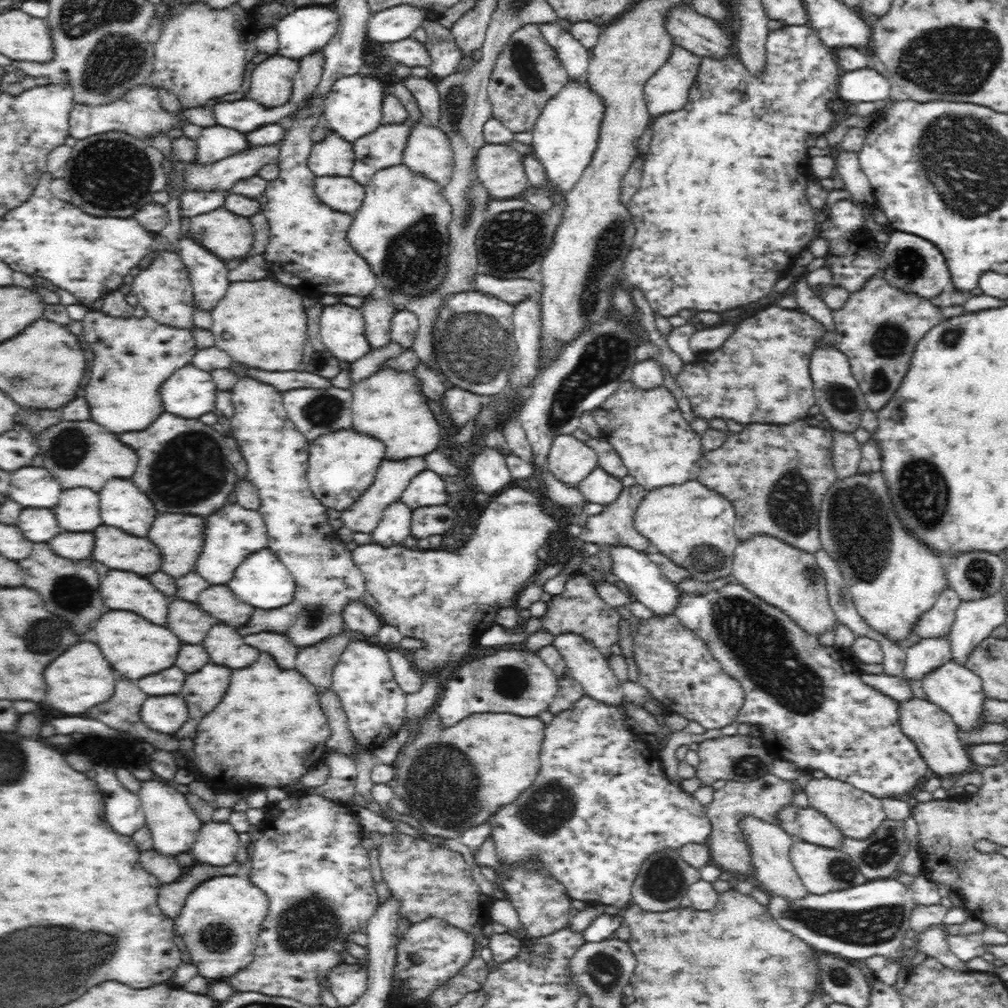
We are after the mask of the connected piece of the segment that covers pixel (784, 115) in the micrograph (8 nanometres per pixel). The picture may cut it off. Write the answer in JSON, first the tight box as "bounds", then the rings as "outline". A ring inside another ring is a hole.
{"bounds":[624,25,839,316],"outline":[[[786,25],[784,30],[770,31],[765,47],[766,60],[759,73],[750,73],[742,60],[727,54],[723,57],[700,57],[697,75],[690,86],[686,104],[674,112],[657,116],[650,127],[652,136],[650,150],[644,155],[646,162],[643,164],[642,178],[640,178],[642,184],[630,202],[630,214],[634,216],[634,220],[638,220],[638,236],[634,236],[634,248],[630,250],[630,256],[626,260],[624,282],[628,282],[628,286],[638,286],[648,298],[648,302],[652,304],[652,308],[662,316],[676,316],[680,310],[720,314],[756,302],[764,296],[770,296],[776,280],[794,264],[796,256],[817,238],[814,236],[816,210],[812,210],[806,197],[806,182],[812,174],[806,156],[806,140],[812,134],[824,134],[834,120],[834,114],[828,110],[828,102],[839,98],[836,96],[839,64],[834,60],[834,51],[819,42],[818,35],[814,34],[809,25]]]}

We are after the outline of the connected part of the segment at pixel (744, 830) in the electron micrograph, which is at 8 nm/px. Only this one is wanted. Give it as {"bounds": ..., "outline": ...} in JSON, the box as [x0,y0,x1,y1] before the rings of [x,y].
{"bounds":[738,816,809,900],"outline":[[[742,816],[738,820],[739,832],[743,835],[747,850],[750,851],[750,860],[757,873],[759,885],[766,888],[768,895],[783,896],[786,900],[798,900],[804,898],[809,892],[802,884],[793,862],[791,861],[789,850],[794,841],[779,824],[770,824],[756,816]]]}

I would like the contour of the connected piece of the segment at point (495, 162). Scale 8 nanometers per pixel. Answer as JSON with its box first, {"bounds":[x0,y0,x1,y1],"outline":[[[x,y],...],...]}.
{"bounds":[474,144,529,200],"outline":[[[488,144],[476,152],[474,166],[478,183],[492,200],[519,198],[529,187],[522,154],[512,146]]]}

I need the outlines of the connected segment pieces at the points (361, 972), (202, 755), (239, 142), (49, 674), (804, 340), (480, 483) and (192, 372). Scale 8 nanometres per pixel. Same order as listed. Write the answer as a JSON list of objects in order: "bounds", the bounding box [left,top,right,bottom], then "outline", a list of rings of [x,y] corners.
[{"bounds":[330,962,368,1007],"outline":[[[360,962],[338,966],[330,972],[332,994],[340,1006],[349,1007],[357,1002],[367,990],[368,971]]]},{"bounds":[194,652,331,794],"outline":[[[264,652],[260,654],[260,658],[250,666],[250,668],[244,668],[244,670],[234,670],[232,674],[232,684],[226,692],[226,696],[222,698],[222,702],[214,708],[214,712],[206,714],[202,718],[202,722],[198,724],[196,728],[194,740],[194,764],[198,766],[196,772],[200,774],[202,782],[212,789],[216,794],[218,790],[236,790],[236,793],[242,794],[242,790],[246,788],[252,788],[252,786],[290,786],[291,784],[300,784],[302,776],[305,776],[306,772],[312,770],[314,764],[318,764],[320,760],[324,760],[327,753],[326,742],[331,735],[331,728],[327,722],[327,717],[320,708],[320,702],[318,702],[318,692],[314,692],[314,686],[300,674],[300,672],[282,672],[278,670],[278,666],[274,664],[274,660],[270,660],[270,656],[266,656]]]},{"bounds":[193,125,254,164],"outline":[[[218,125],[202,127],[201,134],[195,141],[197,142],[197,151],[193,164],[198,164],[199,161],[200,163],[214,164],[215,161],[254,148],[254,145],[250,145],[245,133]]]},{"bounds":[44,642,114,714],"outline":[[[80,642],[70,646],[46,668],[44,678],[48,684],[46,704],[52,704],[64,714],[80,714],[86,708],[102,702],[104,696],[108,700],[114,694],[114,684],[108,684],[110,680],[114,680],[114,672],[110,672],[110,664],[106,664],[100,648],[92,642]]]},{"bounds":[676,304,824,425],"outline":[[[777,304],[742,319],[720,348],[702,356],[702,364],[686,364],[676,376],[676,382],[692,402],[692,410],[700,418],[730,418],[743,425],[790,424],[808,415],[808,409],[816,404],[813,380],[808,372],[815,338],[820,336],[824,324],[819,323],[800,309],[784,310]]]},{"bounds":[471,448,513,496],"outline":[[[484,448],[471,457],[471,475],[476,480],[476,488],[493,496],[504,490],[513,481],[506,466],[506,455],[494,448]]]},{"bounds":[158,363,216,419],"outline":[[[192,363],[179,368],[168,380],[162,383],[158,390],[159,398],[162,398],[164,410],[172,415],[178,415],[184,419],[198,419],[206,412],[215,409],[216,383],[212,382],[212,375]]]}]

